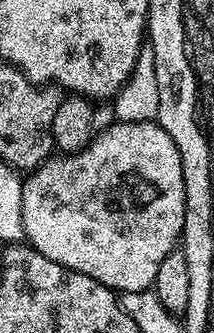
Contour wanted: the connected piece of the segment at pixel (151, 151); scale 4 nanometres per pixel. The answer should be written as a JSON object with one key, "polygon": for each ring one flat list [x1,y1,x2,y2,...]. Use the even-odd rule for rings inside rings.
{"polygon":[[117,121,100,130,78,153,53,155,22,180,25,241,64,269,79,271,122,293,152,290,163,259,178,248,185,227,185,180,181,156,156,121]]}

